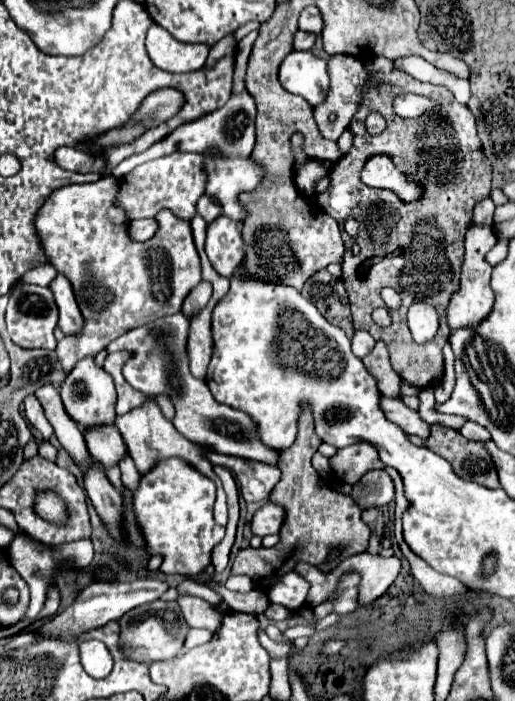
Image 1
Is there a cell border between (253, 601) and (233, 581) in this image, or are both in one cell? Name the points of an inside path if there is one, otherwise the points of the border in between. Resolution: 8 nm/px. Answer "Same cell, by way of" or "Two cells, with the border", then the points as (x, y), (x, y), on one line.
Two cells, with the border (224, 585), (228, 590), (242, 594), (247, 594), (248, 592), (251, 592), (254, 589)

